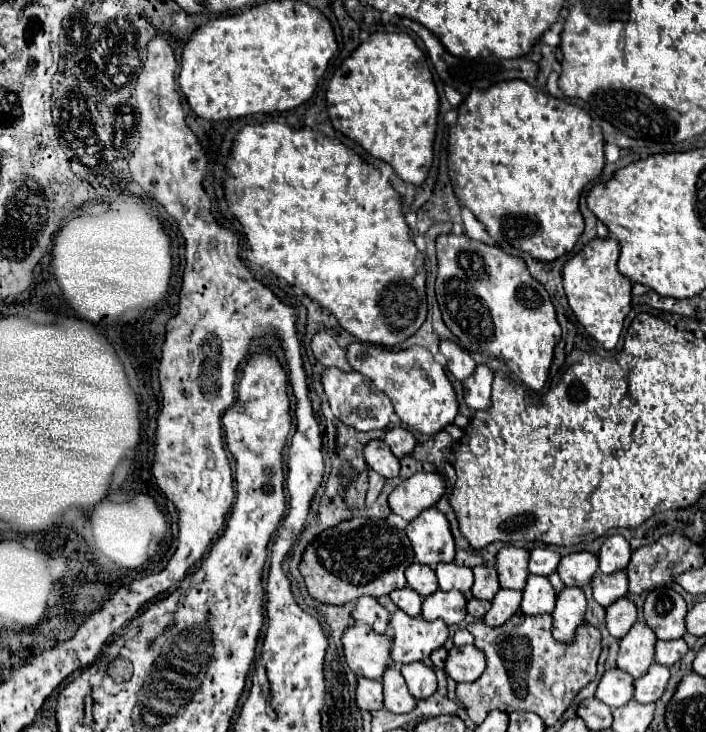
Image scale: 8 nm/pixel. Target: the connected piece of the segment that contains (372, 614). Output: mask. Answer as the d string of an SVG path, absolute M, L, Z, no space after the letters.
M360 597L356 601L356 609L352 611L352 617L356 621L370 625L376 633L386 633L390 613L374 597Z

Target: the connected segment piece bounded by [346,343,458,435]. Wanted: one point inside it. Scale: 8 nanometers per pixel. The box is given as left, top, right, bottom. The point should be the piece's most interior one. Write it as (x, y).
(423, 398)

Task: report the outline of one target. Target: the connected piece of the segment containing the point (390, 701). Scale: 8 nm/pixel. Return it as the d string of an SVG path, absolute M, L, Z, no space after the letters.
M390 665L390 669L384 673L384 707L392 713L410 713L416 707L416 699L408 693L408 687L404 685L404 677L396 665Z

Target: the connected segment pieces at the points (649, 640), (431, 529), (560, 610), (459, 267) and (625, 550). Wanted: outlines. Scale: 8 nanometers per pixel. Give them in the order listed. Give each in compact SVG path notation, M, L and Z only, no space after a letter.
M642 621L634 623L628 635L622 637L620 641L616 665L622 671L630 673L634 679L644 677L644 673L648 671L648 665L654 663L656 641L658 637L656 633L652 633L652 629L648 629L648 625L644 625Z
M436 507L424 509L406 527L406 535L412 543L418 563L436 567L438 563L452 563L456 555L450 521Z
M566 587L558 593L556 609L552 613L554 625L552 635L560 643L572 643L576 639L576 631L586 623L586 597L580 587Z
M440 235L436 253L436 297L442 319L458 343L470 353L504 361L528 389L540 391L548 379L560 335L556 309L542 283L528 273L520 257L472 241L466 235Z
M612 535L600 547L598 557L600 557L600 571L602 573L624 571L628 567L630 557L632 557L632 547L628 545L628 541L624 541L622 535Z

